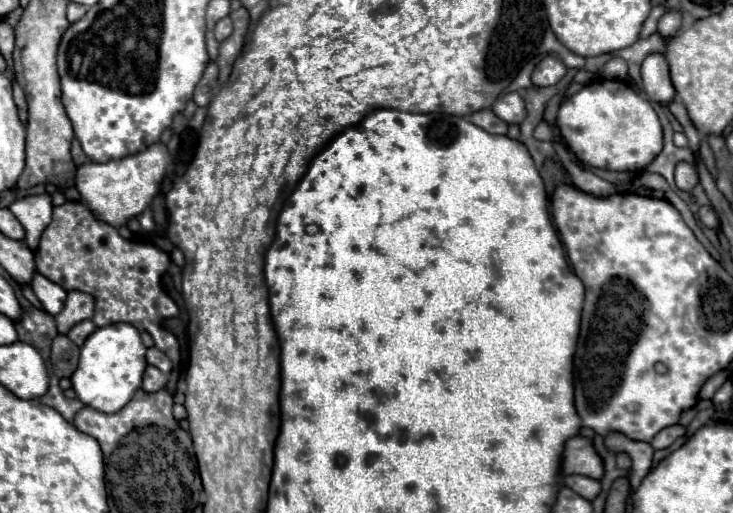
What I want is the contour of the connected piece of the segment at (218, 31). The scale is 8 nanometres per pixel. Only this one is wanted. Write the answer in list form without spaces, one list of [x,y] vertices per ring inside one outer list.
[[[230,17],[220,19],[220,21],[216,23],[216,29],[214,29],[216,39],[218,39],[218,41],[224,41],[226,37],[230,37],[230,33],[232,33],[232,19],[230,19]]]

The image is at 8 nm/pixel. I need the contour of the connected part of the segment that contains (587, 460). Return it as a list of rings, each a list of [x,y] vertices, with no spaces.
[[[572,437],[566,441],[564,457],[562,457],[562,473],[564,475],[586,475],[592,479],[602,479],[604,465],[600,455],[594,449],[594,441],[588,437]]]

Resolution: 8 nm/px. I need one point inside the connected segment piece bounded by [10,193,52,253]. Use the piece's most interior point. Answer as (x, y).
(33, 212)

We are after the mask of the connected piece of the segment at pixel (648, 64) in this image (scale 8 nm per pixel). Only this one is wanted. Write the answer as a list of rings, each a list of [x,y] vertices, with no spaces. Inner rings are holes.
[[[652,53],[644,59],[642,81],[644,81],[644,91],[652,101],[660,105],[670,105],[674,101],[676,91],[670,81],[666,57],[662,53]]]

